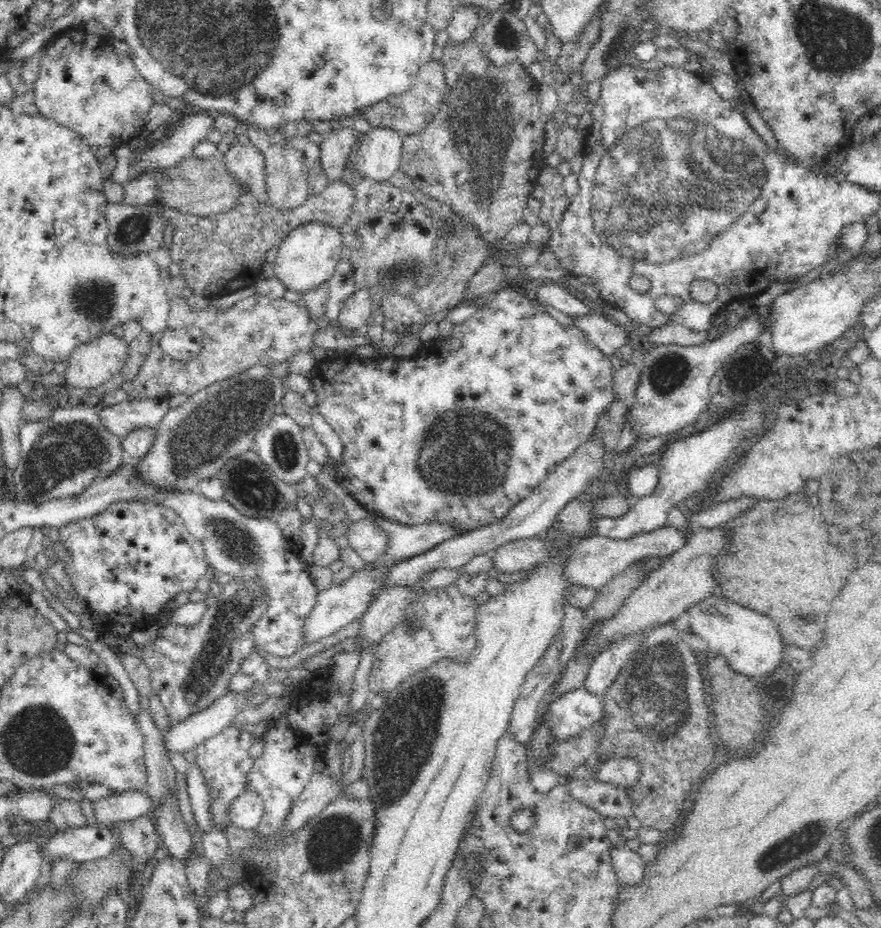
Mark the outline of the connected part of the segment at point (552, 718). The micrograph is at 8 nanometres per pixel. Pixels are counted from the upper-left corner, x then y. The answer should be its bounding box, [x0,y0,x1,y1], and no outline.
[545,685,603,740]

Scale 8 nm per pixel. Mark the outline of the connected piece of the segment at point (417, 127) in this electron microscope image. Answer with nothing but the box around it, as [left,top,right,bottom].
[361,60,448,136]

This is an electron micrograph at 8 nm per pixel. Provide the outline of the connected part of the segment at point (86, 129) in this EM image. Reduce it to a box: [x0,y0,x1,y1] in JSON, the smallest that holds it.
[33,27,154,149]

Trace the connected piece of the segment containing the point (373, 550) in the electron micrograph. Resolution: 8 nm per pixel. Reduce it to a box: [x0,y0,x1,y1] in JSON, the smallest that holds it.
[348,519,388,563]

